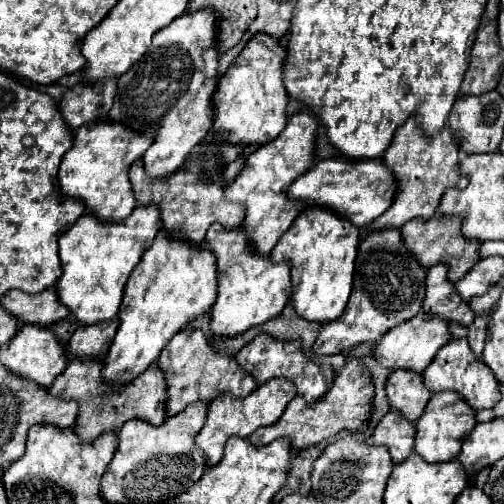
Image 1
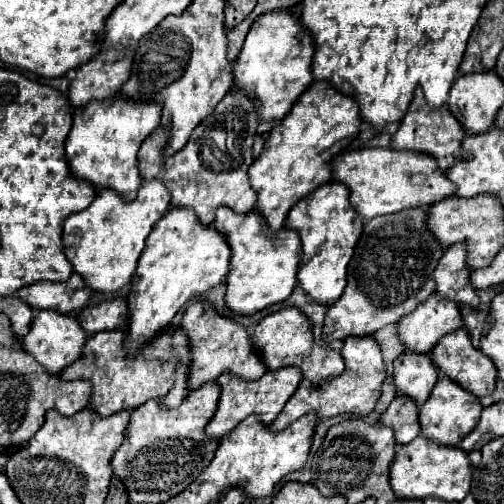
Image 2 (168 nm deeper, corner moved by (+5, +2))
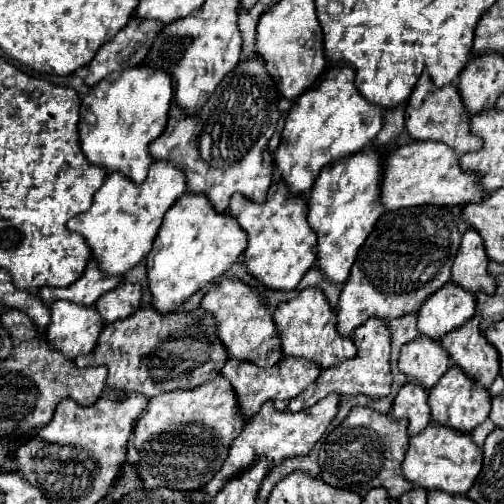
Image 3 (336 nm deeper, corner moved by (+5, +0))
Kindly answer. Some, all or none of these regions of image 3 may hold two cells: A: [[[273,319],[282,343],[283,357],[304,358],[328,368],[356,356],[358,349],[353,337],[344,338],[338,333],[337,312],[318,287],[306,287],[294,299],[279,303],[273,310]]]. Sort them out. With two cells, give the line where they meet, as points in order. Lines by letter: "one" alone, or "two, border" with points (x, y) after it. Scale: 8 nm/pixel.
A: one

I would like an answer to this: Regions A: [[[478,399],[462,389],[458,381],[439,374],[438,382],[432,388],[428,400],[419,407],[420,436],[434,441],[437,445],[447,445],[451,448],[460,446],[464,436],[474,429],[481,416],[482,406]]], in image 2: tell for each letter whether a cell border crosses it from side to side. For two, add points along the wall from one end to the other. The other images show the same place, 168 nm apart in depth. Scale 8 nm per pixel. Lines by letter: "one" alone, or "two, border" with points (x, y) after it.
A: one

